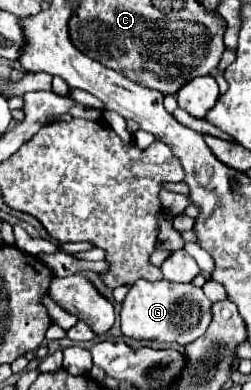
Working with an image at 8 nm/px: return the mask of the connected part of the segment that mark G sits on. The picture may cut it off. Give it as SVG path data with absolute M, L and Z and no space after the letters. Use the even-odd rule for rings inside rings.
M137 280L129 294L123 300L123 308L121 308L121 332L123 336L135 338L135 340L157 340L157 342L175 342L179 346L185 346L193 340L197 340L209 326L211 322L211 302L205 298L201 288L195 288L193 284L175 284L169 280L157 280L157 282L149 282L149 280ZM197 306L199 308L199 318L193 320L191 318L191 310Z

